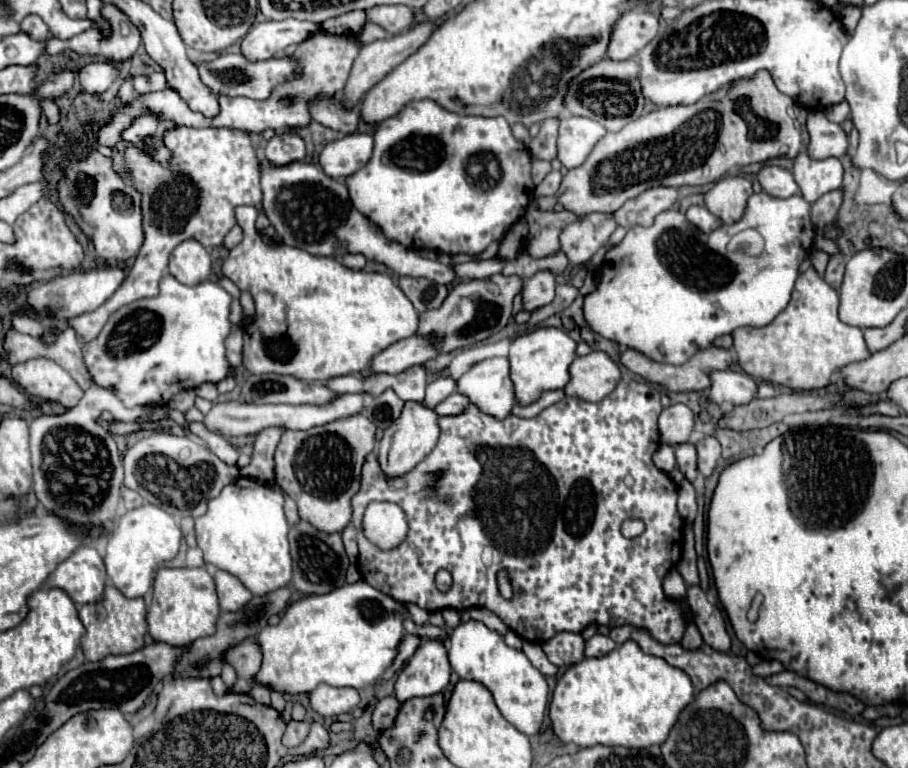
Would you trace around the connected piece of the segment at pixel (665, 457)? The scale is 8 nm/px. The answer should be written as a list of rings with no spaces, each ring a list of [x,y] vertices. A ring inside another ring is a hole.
[[[663,443],[663,445],[659,447],[659,451],[655,453],[653,461],[655,461],[655,465],[657,465],[659,469],[663,469],[663,471],[669,473],[669,471],[675,467],[675,451],[673,451],[673,447]]]

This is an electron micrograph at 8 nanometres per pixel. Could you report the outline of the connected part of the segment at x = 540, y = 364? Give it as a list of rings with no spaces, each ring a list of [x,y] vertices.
[[[541,327],[541,329],[535,329],[533,333],[525,333],[517,337],[509,351],[511,379],[515,383],[517,401],[521,405],[527,405],[539,399],[543,391],[563,389],[571,379],[569,367],[575,357],[577,357],[577,341],[573,341],[563,329]]]

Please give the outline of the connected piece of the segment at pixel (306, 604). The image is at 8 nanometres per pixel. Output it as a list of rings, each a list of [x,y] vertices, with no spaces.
[[[363,579],[325,595],[309,595],[293,603],[279,625],[259,633],[263,665],[257,683],[273,685],[289,695],[313,691],[321,681],[333,687],[363,689],[375,685],[393,665],[403,635],[403,615],[397,611],[397,601]]]

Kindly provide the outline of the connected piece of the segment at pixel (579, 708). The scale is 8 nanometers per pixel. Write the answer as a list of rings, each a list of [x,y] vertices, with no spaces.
[[[627,641],[607,653],[607,657],[583,659],[581,663],[569,667],[565,675],[557,681],[553,691],[549,715],[553,721],[553,731],[563,743],[575,743],[579,747],[593,745],[623,745],[623,747],[651,747],[661,745],[673,725],[679,719],[679,713],[695,699],[695,689],[691,677],[665,659],[647,655],[635,641]]]

